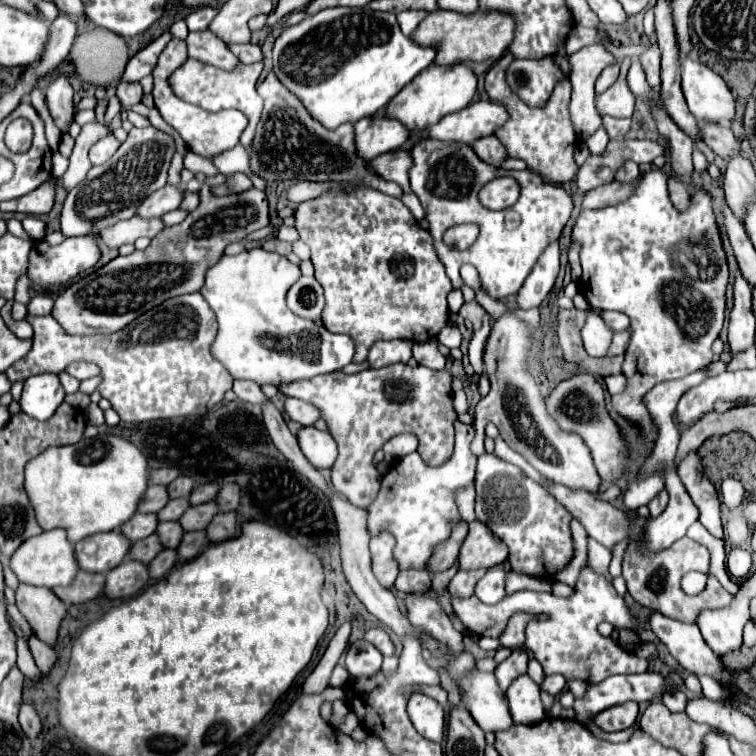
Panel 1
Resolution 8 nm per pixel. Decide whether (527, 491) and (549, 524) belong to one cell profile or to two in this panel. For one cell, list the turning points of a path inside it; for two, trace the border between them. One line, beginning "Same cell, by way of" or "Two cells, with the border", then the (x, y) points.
Same cell, by way of (536, 508)

